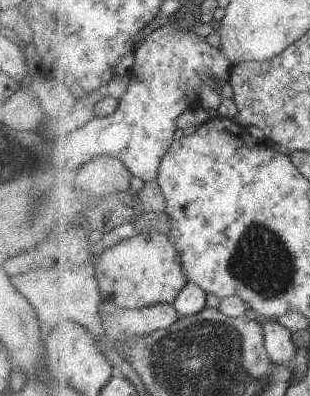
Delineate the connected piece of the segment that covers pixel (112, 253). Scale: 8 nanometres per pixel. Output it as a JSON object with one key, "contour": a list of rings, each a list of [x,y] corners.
{"contour":[[[142,232],[104,250],[96,261],[96,277],[103,299],[128,309],[173,303],[189,282],[174,239],[158,232]]]}

